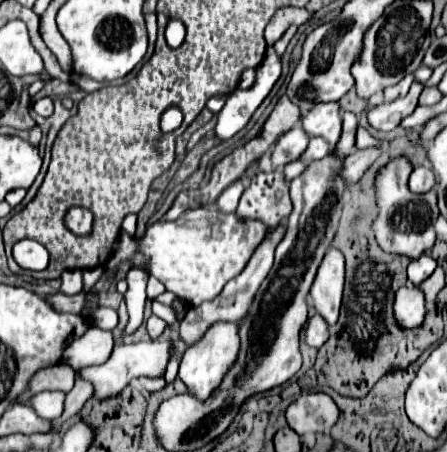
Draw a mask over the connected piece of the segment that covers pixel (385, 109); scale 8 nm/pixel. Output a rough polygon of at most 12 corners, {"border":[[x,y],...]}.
{"border":[[414,79],[406,97],[374,105],[368,123],[392,131],[418,105],[424,85]]}

